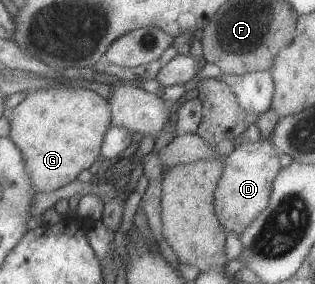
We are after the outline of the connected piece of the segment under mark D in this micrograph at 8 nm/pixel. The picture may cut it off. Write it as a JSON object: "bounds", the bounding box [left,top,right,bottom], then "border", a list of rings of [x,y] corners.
{"bounds":[212,141,279,236],"border":[[[248,141],[233,149],[222,160],[222,173],[217,181],[212,205],[225,234],[239,236],[248,224],[268,205],[272,182],[279,167],[279,151],[269,141]]]}

